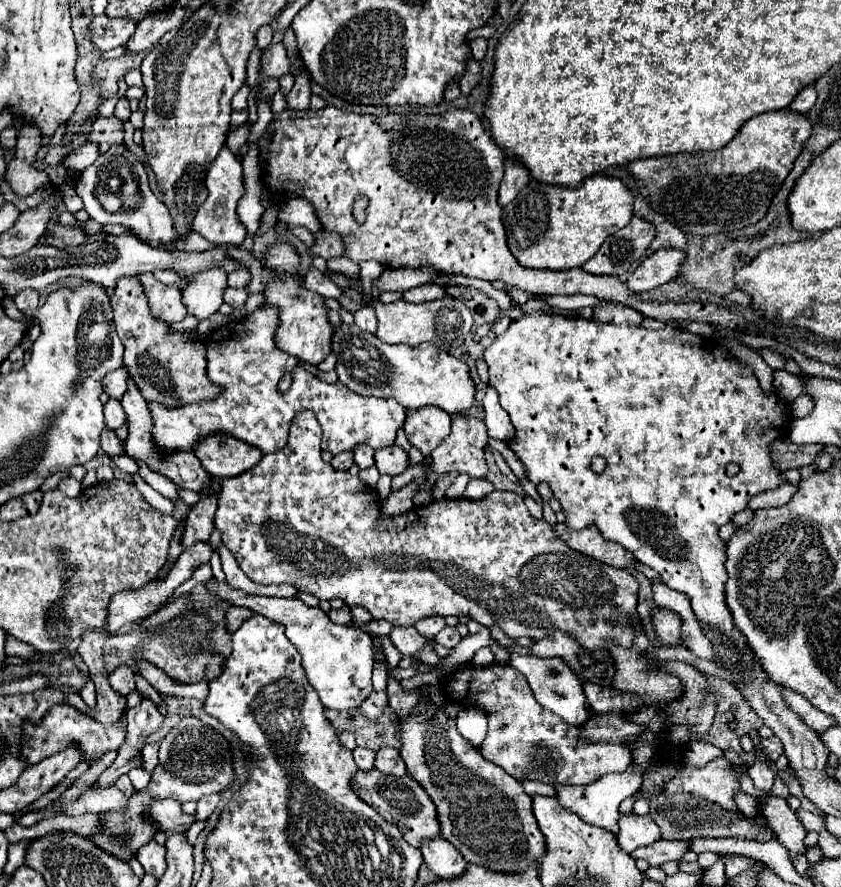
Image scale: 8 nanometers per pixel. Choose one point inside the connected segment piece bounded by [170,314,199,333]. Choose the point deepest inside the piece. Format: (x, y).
(189, 323)

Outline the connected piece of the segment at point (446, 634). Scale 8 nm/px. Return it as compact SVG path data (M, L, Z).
M444 627L434 639L436 639L440 645L452 649L452 647L456 647L456 645L460 643L460 633L458 633L456 627Z

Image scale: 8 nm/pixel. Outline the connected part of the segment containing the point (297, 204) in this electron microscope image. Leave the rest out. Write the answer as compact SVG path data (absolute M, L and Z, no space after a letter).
M302 197L288 199L278 209L278 219L286 221L286 223L290 223L294 227L306 227L312 235L322 231L322 225L320 225L320 221L314 215L314 207L306 199L302 199Z

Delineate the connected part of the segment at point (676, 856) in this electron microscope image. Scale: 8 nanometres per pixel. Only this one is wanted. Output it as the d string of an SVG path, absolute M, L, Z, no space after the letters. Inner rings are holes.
M656 841L648 847L640 847L632 853L634 859L644 859L650 865L662 865L666 861L680 861L690 851L690 841Z

